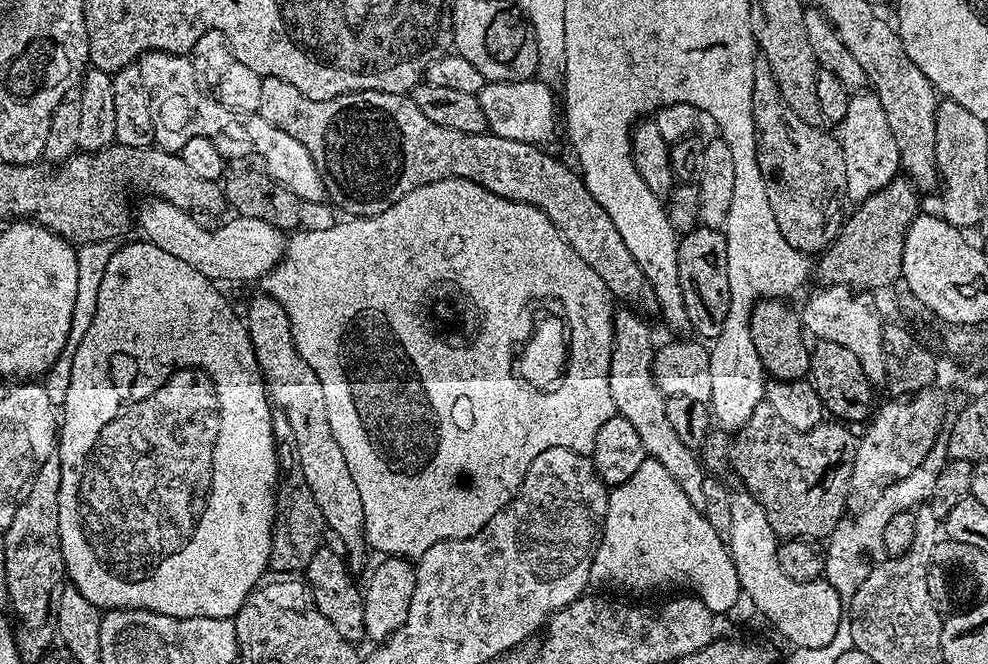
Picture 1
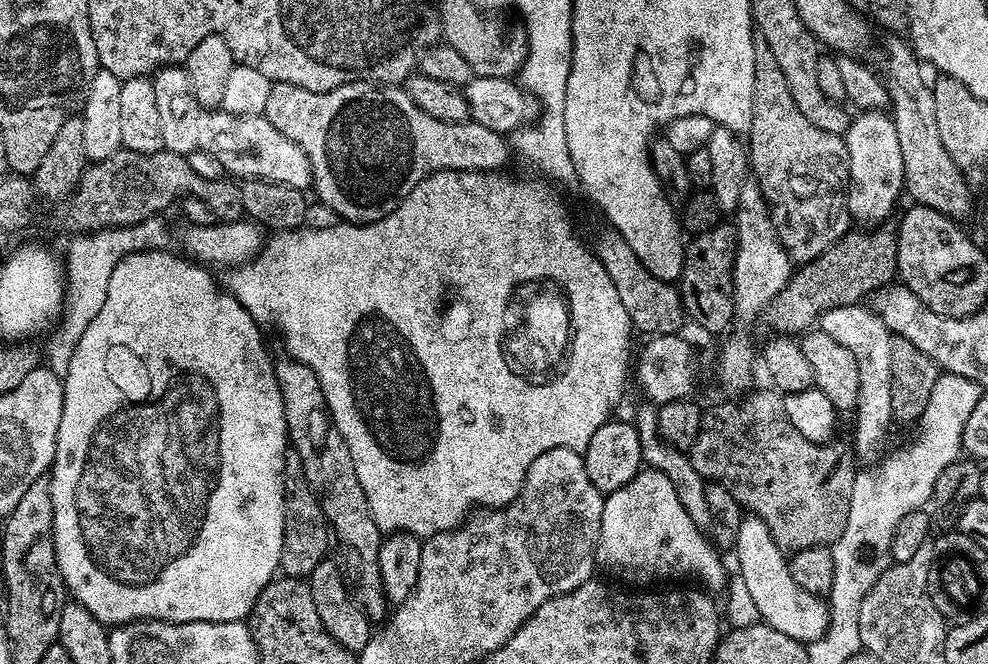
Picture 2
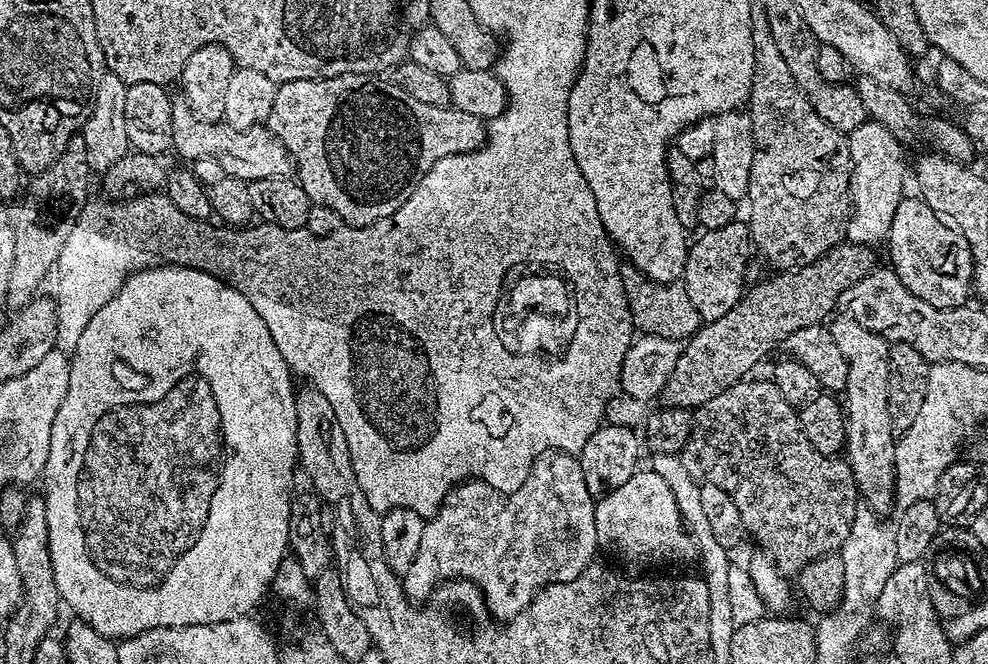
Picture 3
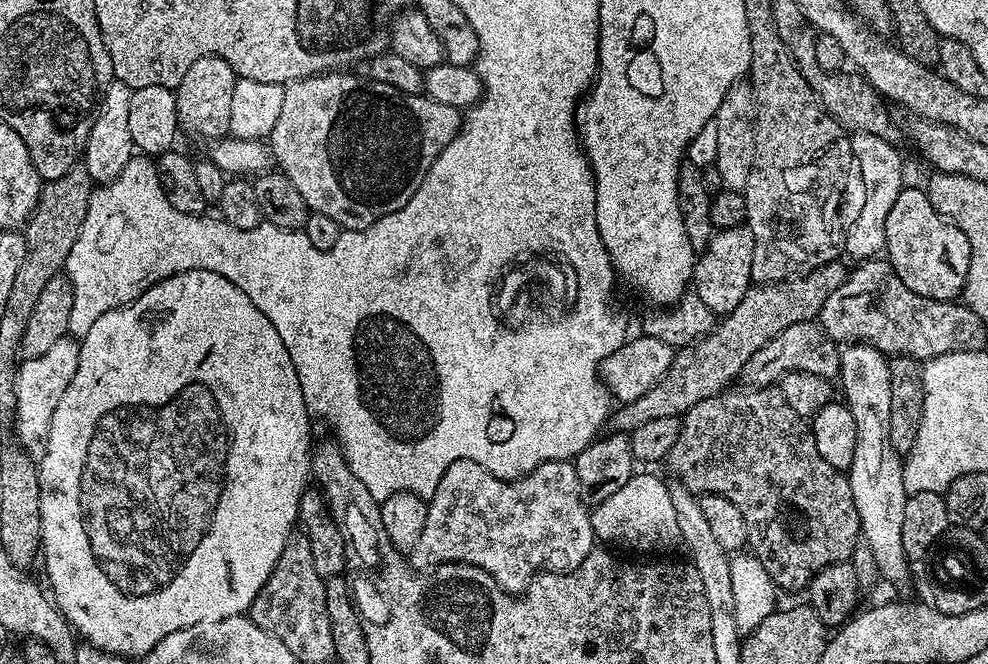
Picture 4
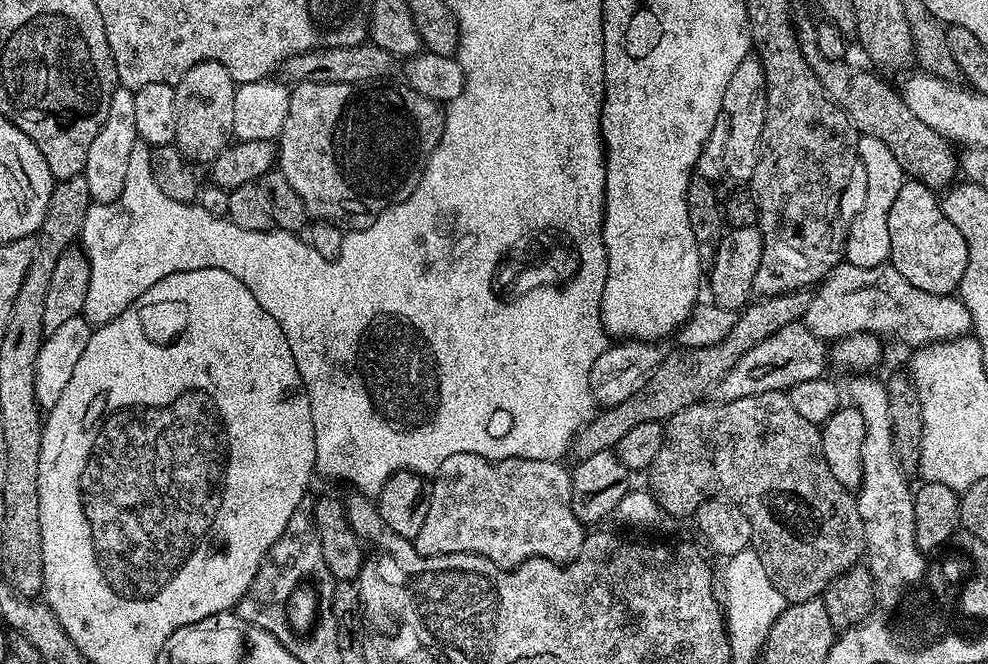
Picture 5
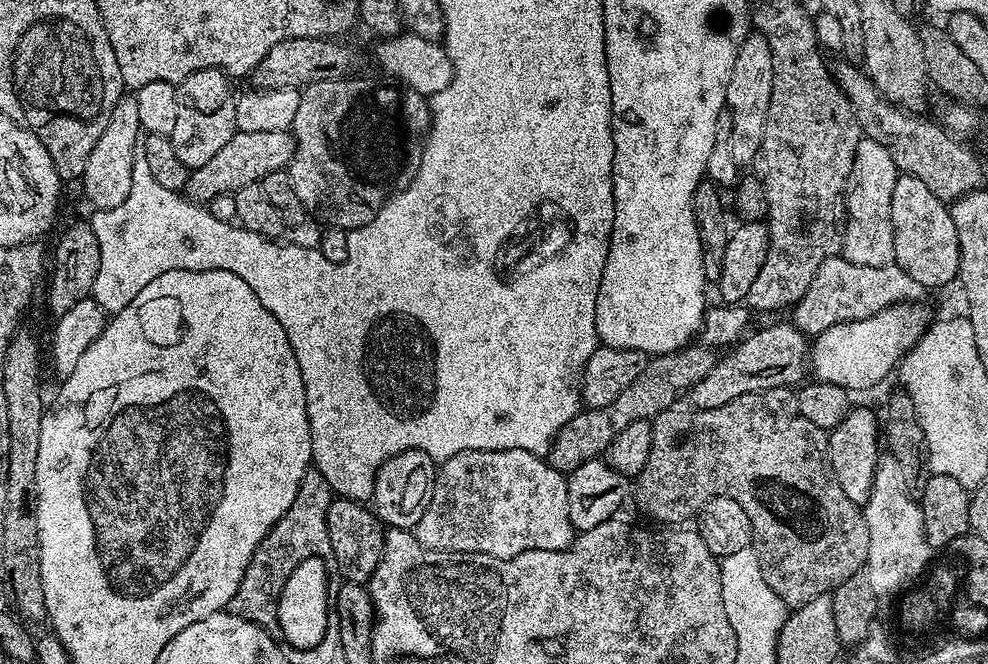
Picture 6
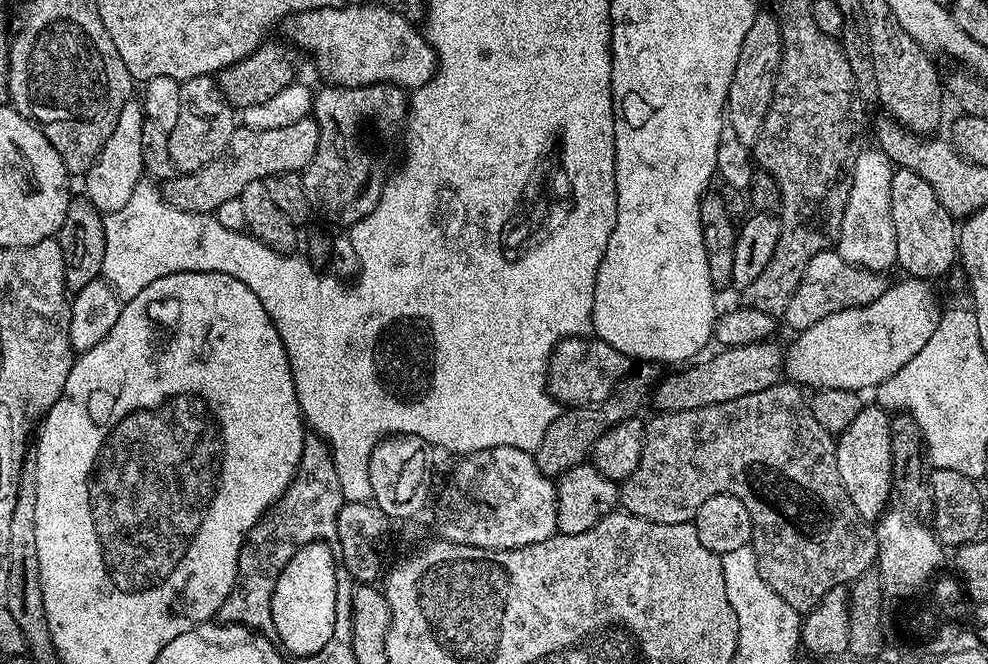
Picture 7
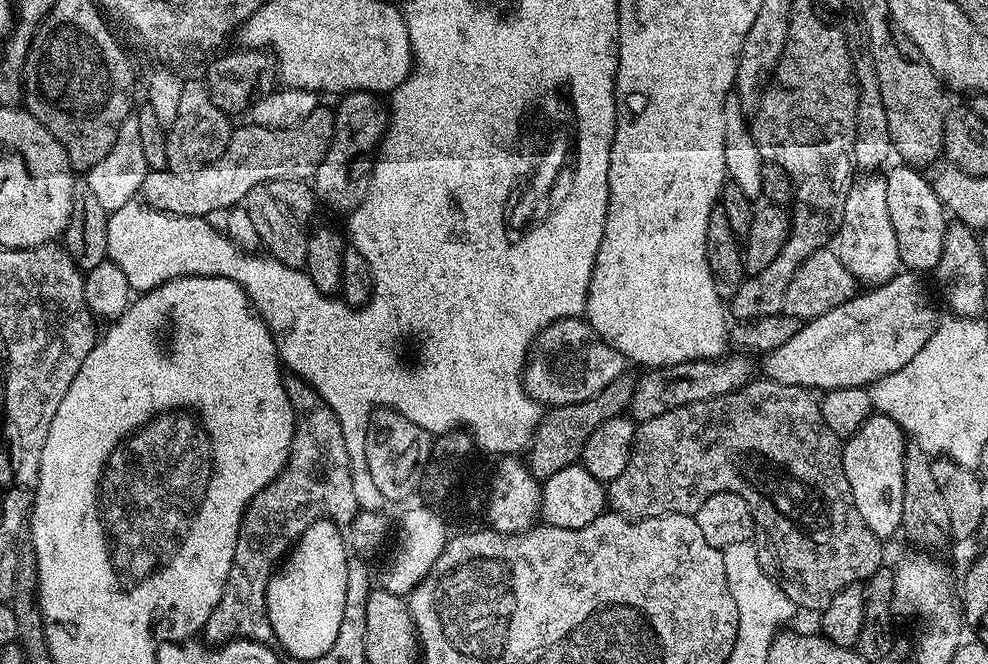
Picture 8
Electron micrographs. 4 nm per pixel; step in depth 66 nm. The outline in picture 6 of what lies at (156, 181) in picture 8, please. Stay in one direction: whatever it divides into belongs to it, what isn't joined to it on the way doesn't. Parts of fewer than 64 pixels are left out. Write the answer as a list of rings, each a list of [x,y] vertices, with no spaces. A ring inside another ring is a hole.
[[[291,131],[271,132],[270,134],[246,134],[237,132],[232,135],[230,142],[206,162],[206,166],[198,166],[188,173],[186,195],[189,200],[204,206],[219,195],[235,194],[242,186],[259,184],[266,174],[274,174],[287,169],[296,153],[296,141]]]

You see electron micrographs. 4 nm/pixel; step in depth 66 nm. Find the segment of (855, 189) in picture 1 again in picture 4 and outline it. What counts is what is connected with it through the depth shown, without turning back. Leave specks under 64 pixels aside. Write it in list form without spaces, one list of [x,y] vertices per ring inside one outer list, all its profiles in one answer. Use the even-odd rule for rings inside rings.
[[[858,132],[852,136],[852,154],[855,167],[860,168],[860,180],[864,183],[864,201],[860,204],[860,213],[852,220],[852,225],[847,225],[844,237],[844,252],[852,255],[856,262],[863,262],[879,257],[884,252],[886,242],[886,216],[890,214],[890,209],[894,206],[894,201],[898,199],[898,194],[906,186],[904,180],[904,164],[900,161],[900,152],[897,145],[891,140],[885,140],[883,136]]]

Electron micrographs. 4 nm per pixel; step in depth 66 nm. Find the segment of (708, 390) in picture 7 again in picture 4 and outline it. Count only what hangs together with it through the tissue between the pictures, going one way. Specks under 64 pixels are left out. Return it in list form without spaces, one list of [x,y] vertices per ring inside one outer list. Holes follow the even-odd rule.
[[[811,320],[798,322],[798,326],[786,326],[778,338],[770,338],[770,342],[766,342],[766,346],[762,346],[762,350],[758,350],[758,354],[754,354],[746,366],[742,366],[739,379],[745,380],[748,388],[779,385],[787,372],[805,372],[835,381],[840,375],[840,350],[841,345],[831,340],[819,323]]]

